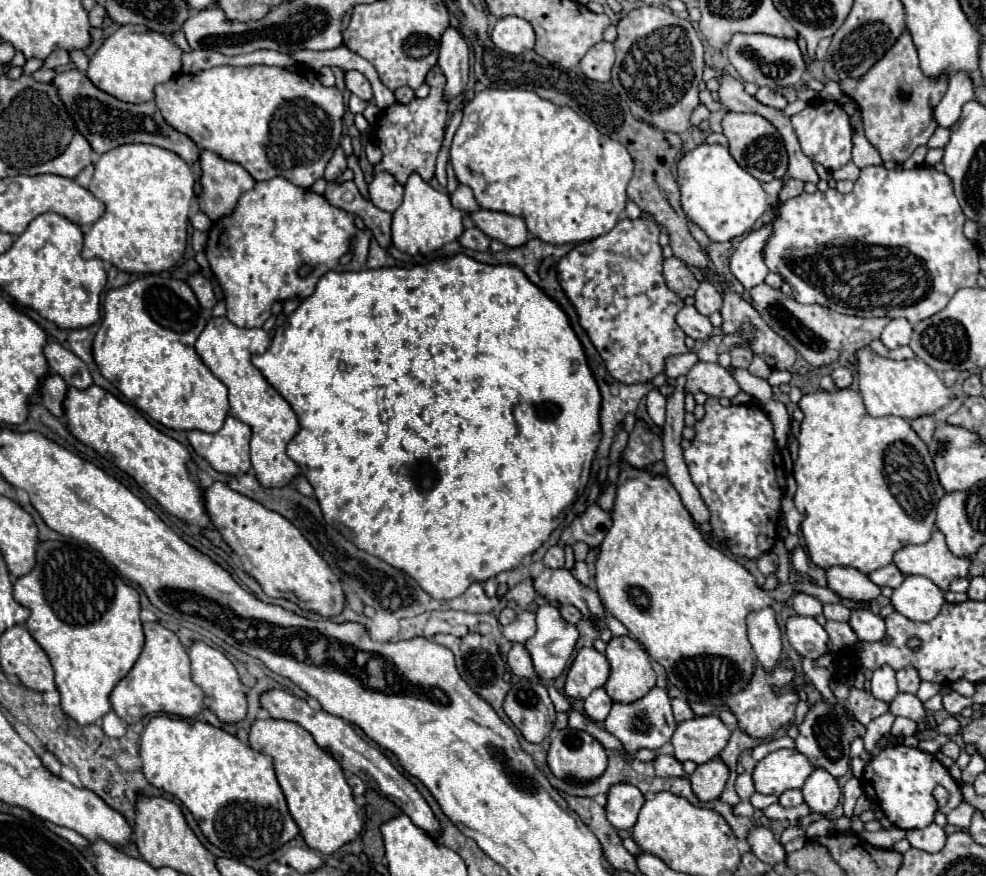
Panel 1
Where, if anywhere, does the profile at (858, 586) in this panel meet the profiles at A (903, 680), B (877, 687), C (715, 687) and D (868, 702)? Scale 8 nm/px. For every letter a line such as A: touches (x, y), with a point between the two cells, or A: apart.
A: apart
B: apart
C: touches (844, 597)
D: apart

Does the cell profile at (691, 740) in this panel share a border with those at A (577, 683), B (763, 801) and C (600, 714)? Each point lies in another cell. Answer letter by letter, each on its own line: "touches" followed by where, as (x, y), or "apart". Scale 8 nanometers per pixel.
A: apart
B: apart
C: apart

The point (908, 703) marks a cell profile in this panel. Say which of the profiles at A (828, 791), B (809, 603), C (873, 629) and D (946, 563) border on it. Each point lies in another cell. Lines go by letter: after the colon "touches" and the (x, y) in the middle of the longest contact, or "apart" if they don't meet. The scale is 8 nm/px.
A: apart
B: apart
C: apart
D: apart

